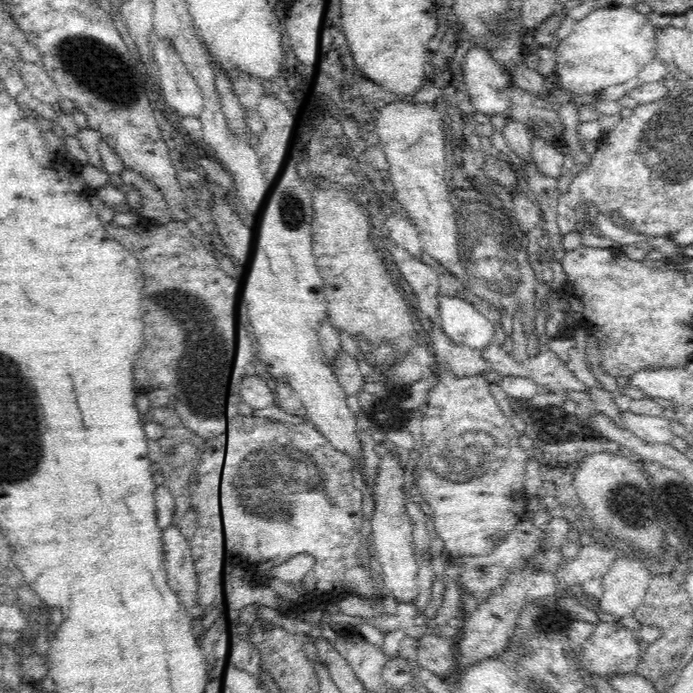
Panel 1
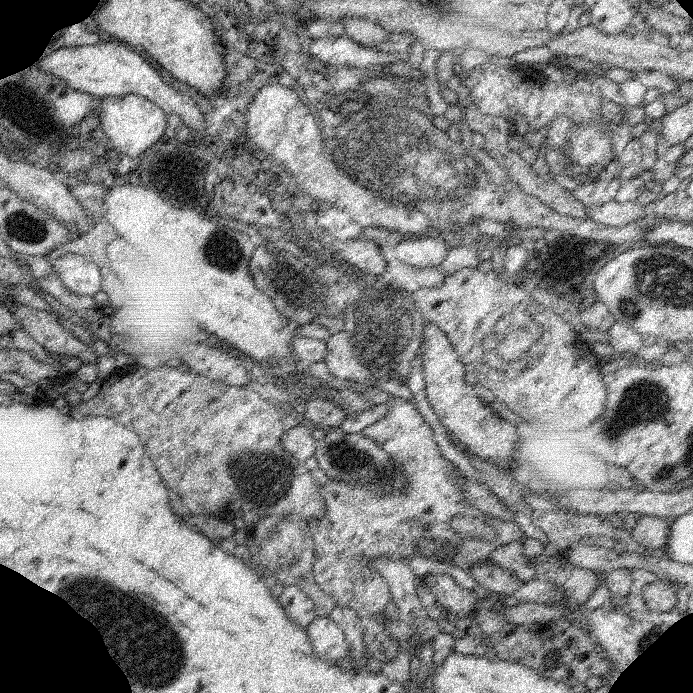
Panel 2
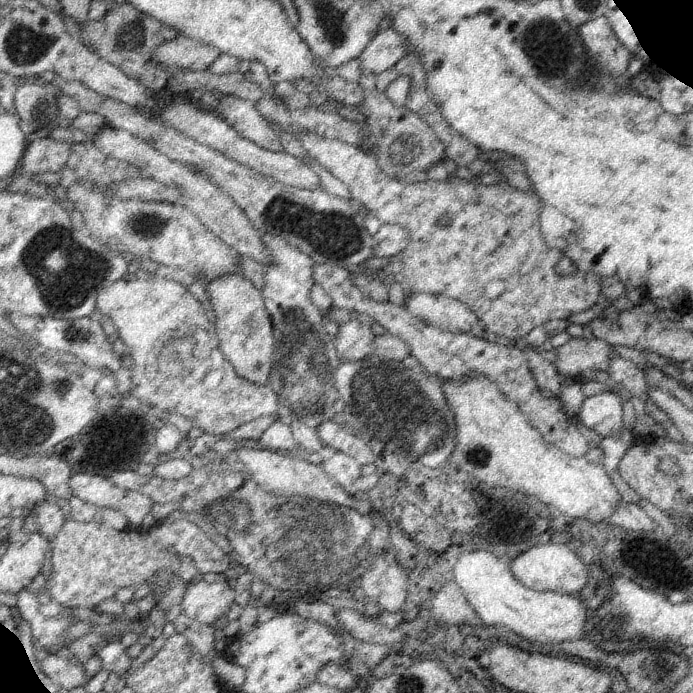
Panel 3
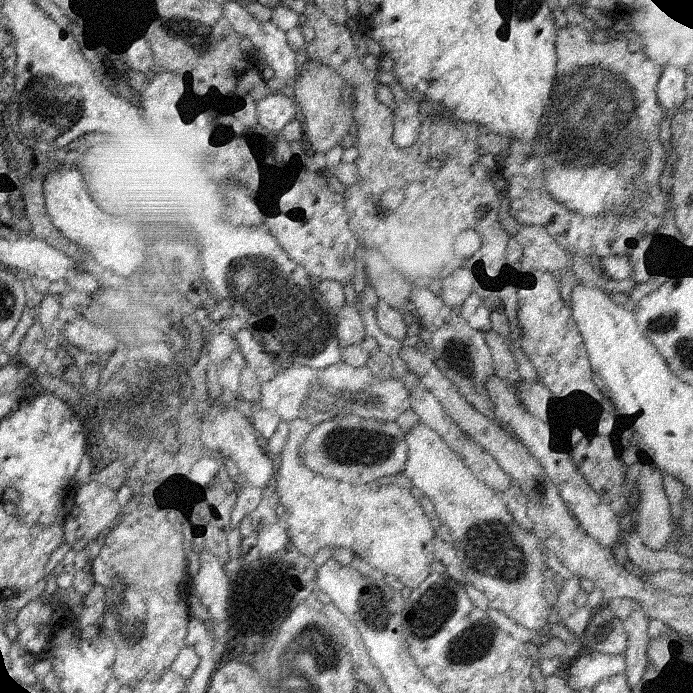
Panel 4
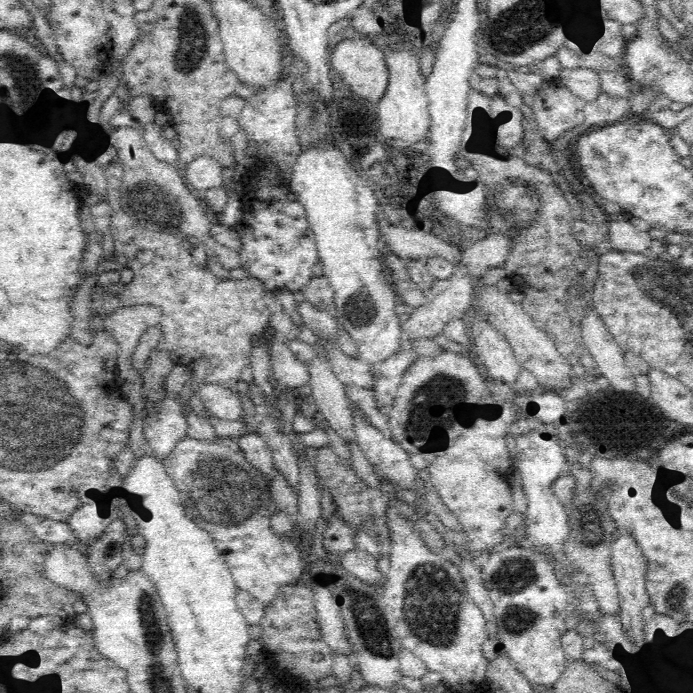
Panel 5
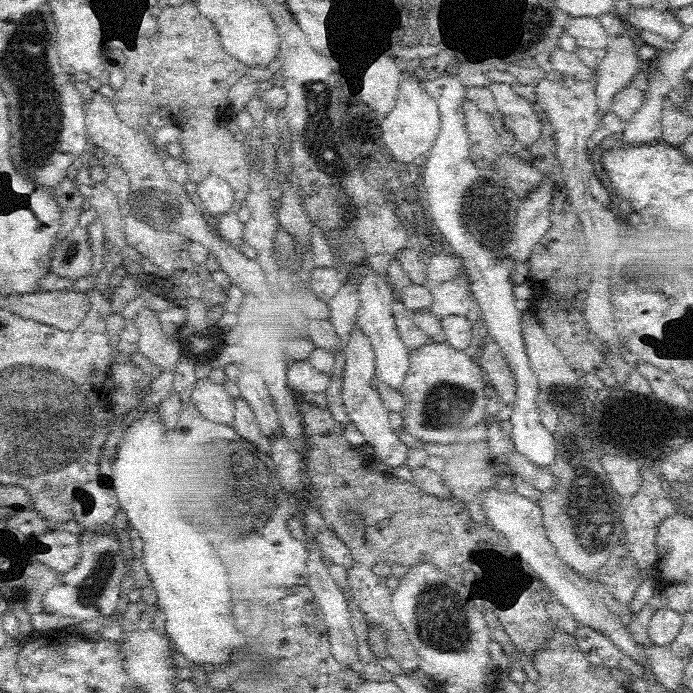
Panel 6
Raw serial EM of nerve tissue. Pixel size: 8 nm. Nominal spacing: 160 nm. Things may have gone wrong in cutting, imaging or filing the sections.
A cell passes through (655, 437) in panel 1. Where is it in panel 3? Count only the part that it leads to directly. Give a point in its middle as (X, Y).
(97, 491)

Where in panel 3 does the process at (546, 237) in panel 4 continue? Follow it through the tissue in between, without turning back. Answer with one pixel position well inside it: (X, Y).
(405, 143)

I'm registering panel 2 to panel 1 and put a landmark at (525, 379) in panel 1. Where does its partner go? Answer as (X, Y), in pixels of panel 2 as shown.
(506, 251)

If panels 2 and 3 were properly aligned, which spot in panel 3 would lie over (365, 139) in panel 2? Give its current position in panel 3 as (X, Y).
(324, 550)

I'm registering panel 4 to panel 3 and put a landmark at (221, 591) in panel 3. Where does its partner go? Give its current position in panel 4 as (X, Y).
(112, 491)

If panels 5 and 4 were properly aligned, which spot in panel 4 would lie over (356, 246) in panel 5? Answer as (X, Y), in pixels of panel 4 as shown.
(258, 296)

